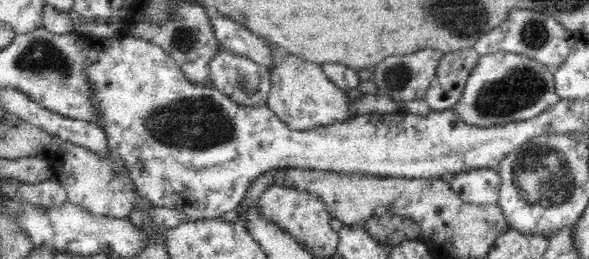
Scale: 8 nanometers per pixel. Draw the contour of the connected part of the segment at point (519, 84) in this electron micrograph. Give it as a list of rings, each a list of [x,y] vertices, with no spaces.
[[[503,50],[483,54],[467,81],[462,101],[455,109],[465,122],[479,126],[535,118],[562,99],[556,87],[555,71],[555,66],[547,67],[527,54]]]

